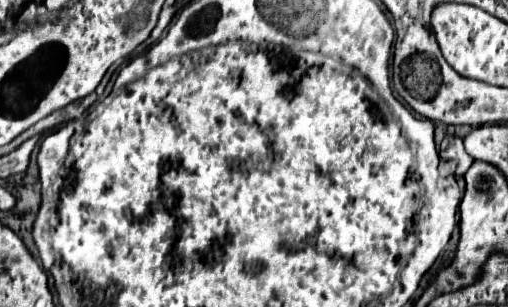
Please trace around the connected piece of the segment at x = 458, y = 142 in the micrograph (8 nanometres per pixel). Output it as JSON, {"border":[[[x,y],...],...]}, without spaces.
{"border":[[[445,136],[443,142],[441,142],[441,158],[443,160],[457,160],[457,176],[463,176],[469,166],[473,164],[473,158],[465,152],[465,146],[463,146],[463,140],[457,138],[457,136]]]}

